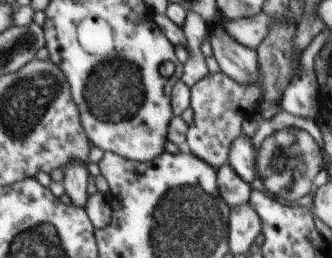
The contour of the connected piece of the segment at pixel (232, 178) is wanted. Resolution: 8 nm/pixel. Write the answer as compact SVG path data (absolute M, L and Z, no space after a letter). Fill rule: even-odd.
M225 163L217 171L217 174L217 186L220 190L220 196L226 200L231 209L234 206L249 202L252 186L237 174L229 163Z

